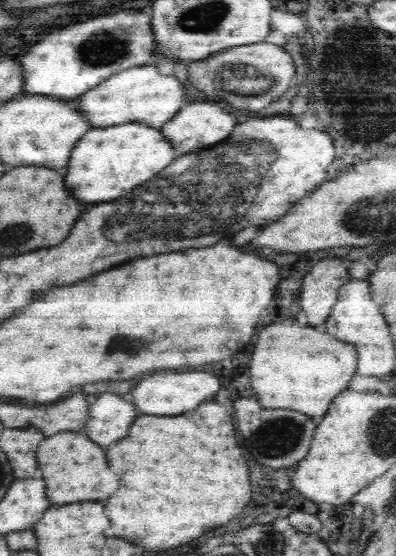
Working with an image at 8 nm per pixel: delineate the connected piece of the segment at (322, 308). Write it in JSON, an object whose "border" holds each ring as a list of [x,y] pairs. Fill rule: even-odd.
{"border":[[[327,259],[311,267],[301,289],[302,313],[307,315],[305,321],[309,321],[311,325],[326,321],[338,299],[339,287],[349,279],[352,280],[349,273],[347,265],[341,259]]]}

